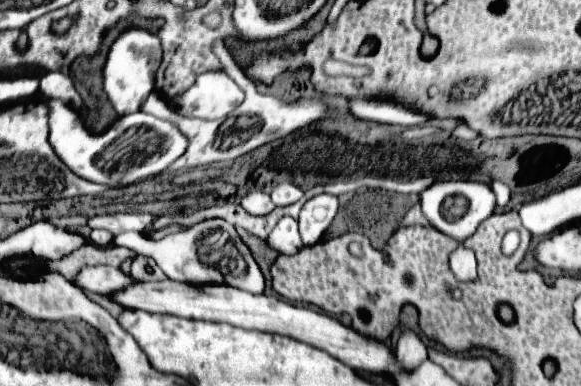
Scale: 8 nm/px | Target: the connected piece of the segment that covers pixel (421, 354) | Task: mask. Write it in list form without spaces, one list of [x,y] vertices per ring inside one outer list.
[[[405,330],[399,338],[395,358],[405,370],[415,370],[415,366],[419,366],[423,360],[427,360],[427,348],[421,342],[419,334]]]

